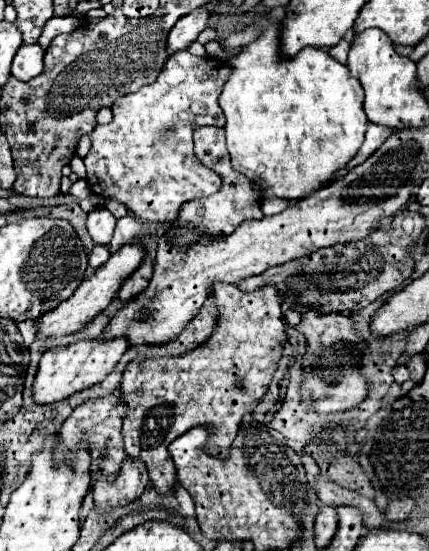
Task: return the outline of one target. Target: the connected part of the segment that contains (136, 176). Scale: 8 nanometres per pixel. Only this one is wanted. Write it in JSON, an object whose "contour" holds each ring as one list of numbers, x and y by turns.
{"contour":[[183,51,167,59,163,71,151,85,119,97,111,105,113,121,109,125,97,125,97,129,91,131,91,151,85,157,87,183,91,191,107,199,117,199,121,205,133,211,135,217,149,223,173,223,183,203,217,193,221,189,217,173,211,173,207,167,199,165,199,159,193,153,193,123,195,129,205,125,225,125,217,99,229,75,231,67,225,59,195,57,189,51]]}

